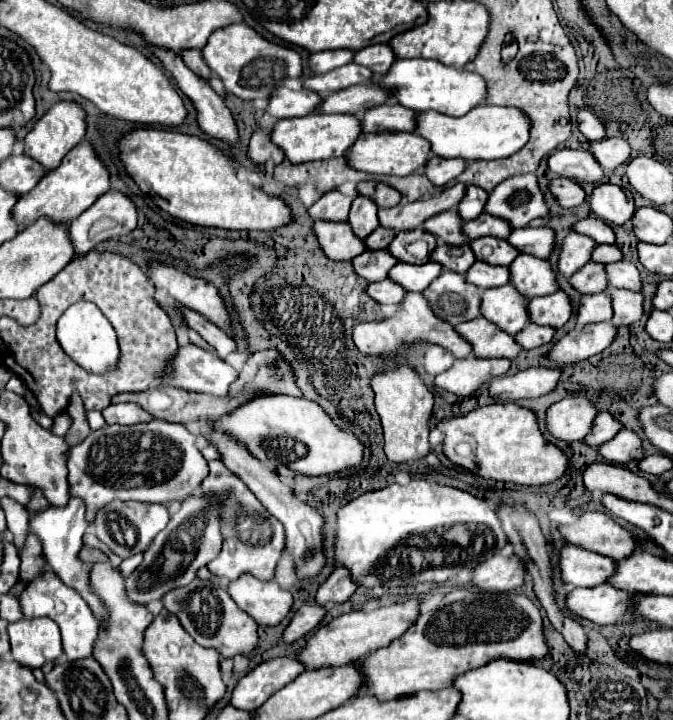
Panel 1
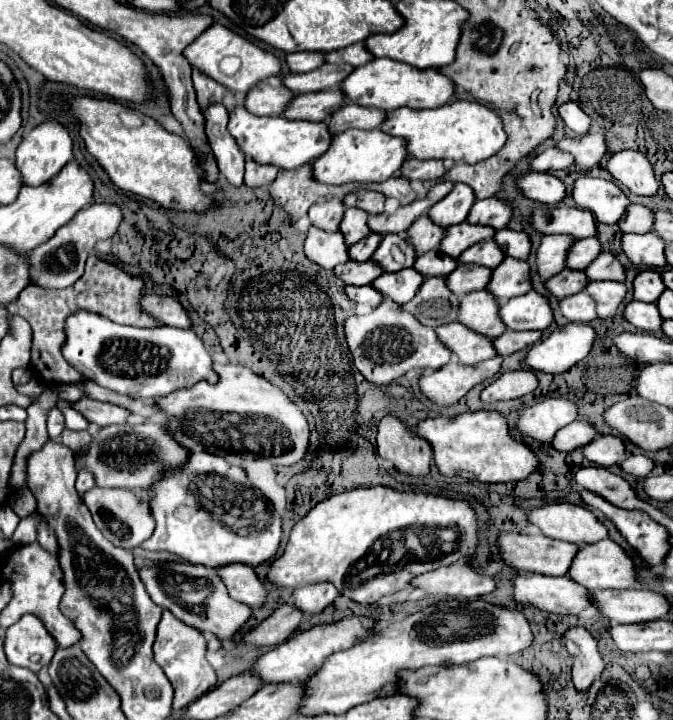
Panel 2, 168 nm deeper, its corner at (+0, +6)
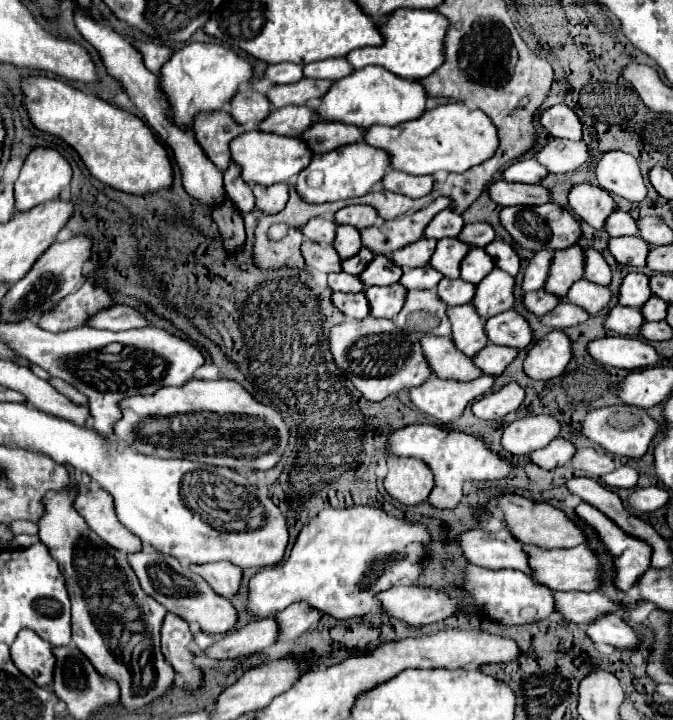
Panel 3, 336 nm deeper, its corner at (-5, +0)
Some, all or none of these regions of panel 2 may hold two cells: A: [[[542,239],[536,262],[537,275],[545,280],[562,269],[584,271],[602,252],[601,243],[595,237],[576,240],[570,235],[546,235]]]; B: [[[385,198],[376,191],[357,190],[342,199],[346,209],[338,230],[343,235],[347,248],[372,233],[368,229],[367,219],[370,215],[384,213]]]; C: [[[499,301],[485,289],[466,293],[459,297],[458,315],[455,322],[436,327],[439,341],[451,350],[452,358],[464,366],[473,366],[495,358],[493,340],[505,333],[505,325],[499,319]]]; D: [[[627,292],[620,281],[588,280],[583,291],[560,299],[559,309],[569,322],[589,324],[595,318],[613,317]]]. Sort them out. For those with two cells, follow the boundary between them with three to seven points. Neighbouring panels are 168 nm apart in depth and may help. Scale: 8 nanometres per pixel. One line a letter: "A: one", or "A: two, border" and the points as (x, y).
A: two, border (575, 239), (566, 250), (566, 268)
B: two, border (346, 208), (355, 206), (362, 209), (369, 216)
C: two, border (455, 320), (474, 331), (492, 340)
D: two, border (583, 290), (594, 301), (597, 317)

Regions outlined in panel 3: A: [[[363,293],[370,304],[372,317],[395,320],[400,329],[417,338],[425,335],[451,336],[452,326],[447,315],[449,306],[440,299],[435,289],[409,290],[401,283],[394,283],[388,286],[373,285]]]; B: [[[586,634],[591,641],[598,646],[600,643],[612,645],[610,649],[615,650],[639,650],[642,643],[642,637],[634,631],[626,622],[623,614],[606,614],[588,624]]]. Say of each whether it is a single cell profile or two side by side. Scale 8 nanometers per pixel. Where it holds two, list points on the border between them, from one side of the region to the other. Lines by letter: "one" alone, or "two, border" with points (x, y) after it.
A: two, border (409, 290), (406, 300), (395, 319)
B: one

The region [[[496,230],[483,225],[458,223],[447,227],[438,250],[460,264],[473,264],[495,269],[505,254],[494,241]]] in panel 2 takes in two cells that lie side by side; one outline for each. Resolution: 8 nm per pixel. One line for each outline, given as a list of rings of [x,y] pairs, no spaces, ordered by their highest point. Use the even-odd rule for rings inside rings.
[[[463,221],[458,225],[447,227],[438,250],[443,255],[457,260],[459,255],[462,255],[463,251],[466,251],[468,247],[494,238],[495,232],[496,230],[493,230],[492,227],[471,225],[471,223]]]
[[[491,238],[488,241],[475,243],[475,245],[468,247],[466,251],[463,251],[462,255],[459,255],[457,262],[495,269],[499,263],[503,262],[504,257],[506,255],[503,254],[503,250],[498,243],[495,243],[494,238]]]

